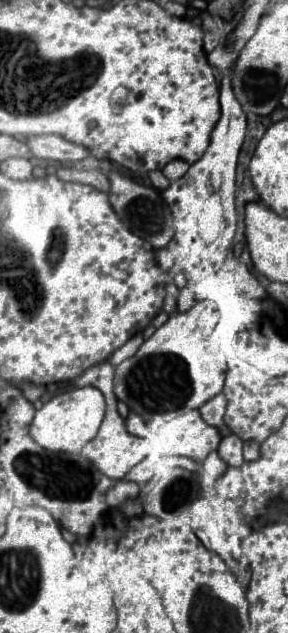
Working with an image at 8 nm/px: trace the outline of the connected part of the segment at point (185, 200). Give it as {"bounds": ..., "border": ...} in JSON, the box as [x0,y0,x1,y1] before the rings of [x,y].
{"bounds":[162,75,246,283],"border":[[[230,75],[222,77],[220,107],[220,119],[212,131],[210,147],[202,159],[190,165],[184,177],[172,181],[162,191],[162,197],[174,217],[176,263],[182,267],[190,283],[200,281],[202,277],[210,275],[218,263],[224,263],[236,231],[236,163],[246,135],[246,115],[232,93]]]}

